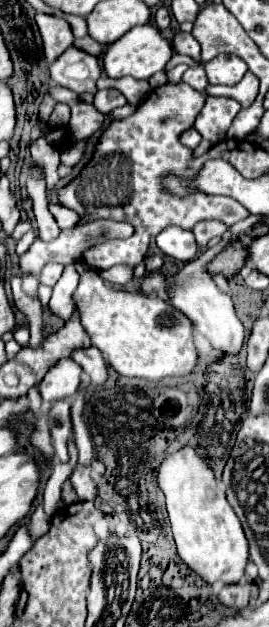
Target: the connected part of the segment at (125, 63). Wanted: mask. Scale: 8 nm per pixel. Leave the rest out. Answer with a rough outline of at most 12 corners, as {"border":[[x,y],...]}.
{"border":[[143,24],[105,48],[111,78],[149,78],[173,56],[157,26]]}

